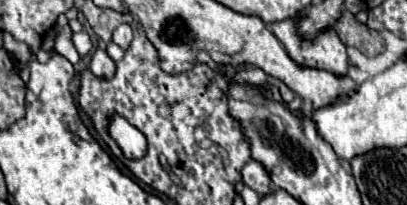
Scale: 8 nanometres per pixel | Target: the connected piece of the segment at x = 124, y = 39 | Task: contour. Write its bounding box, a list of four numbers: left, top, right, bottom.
[112,23,132,51]

